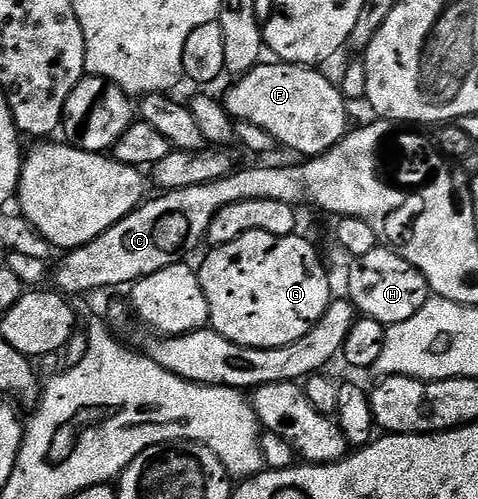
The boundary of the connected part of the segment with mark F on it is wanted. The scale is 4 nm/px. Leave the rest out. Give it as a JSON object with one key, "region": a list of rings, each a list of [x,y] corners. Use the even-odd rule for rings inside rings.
{"region":[[[260,63],[238,78],[234,82],[235,86],[228,91],[227,98],[225,96],[222,98],[223,108],[236,122],[244,121],[261,127],[282,148],[284,145],[285,148],[300,153],[300,158],[310,159],[323,156],[349,131],[349,124],[347,125],[349,105],[343,99],[342,88],[336,82],[334,85],[318,68],[286,63],[274,64]]]}

